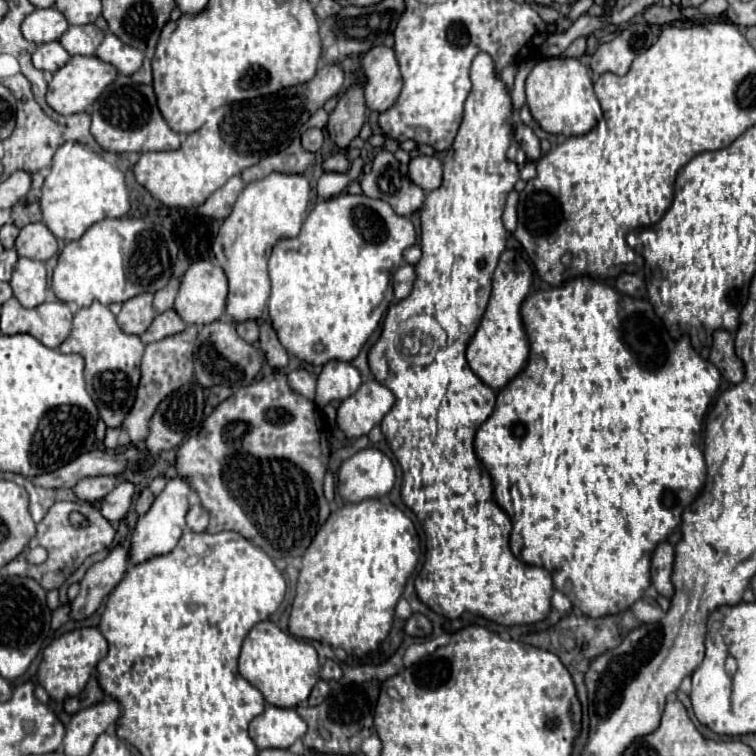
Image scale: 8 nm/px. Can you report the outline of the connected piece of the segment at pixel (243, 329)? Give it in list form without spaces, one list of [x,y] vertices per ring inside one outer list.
[[[255,319],[237,323],[235,329],[237,329],[237,333],[239,333],[245,341],[249,341],[249,343],[255,343],[255,341],[259,339],[259,327],[257,327],[257,321],[255,321]]]

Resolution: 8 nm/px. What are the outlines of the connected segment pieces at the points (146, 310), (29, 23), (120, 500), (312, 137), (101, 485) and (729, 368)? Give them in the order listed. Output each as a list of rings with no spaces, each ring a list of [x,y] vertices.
[[[141,293],[141,295],[125,301],[121,313],[117,315],[117,325],[121,327],[121,331],[125,331],[129,335],[145,333],[155,317],[151,301],[153,301],[151,293]]]
[[[49,7],[35,9],[31,15],[27,15],[25,21],[21,23],[21,33],[25,39],[41,45],[57,41],[67,31],[67,27],[69,27],[67,19],[55,7]]]
[[[119,483],[119,485],[101,501],[101,505],[99,505],[101,515],[103,515],[107,521],[111,521],[111,523],[121,521],[121,519],[127,515],[129,507],[131,507],[133,491],[135,491],[135,489],[133,489],[131,483]]]
[[[307,129],[303,135],[301,135],[301,145],[307,149],[307,151],[319,151],[321,145],[323,145],[323,131],[321,129]]]
[[[85,477],[73,487],[73,493],[79,501],[95,503],[101,501],[115,485],[117,485],[115,477]]]
[[[717,329],[713,333],[713,347],[709,353],[709,361],[721,371],[723,379],[729,383],[741,383],[743,379],[743,363],[737,359],[733,351],[733,335],[725,329]]]

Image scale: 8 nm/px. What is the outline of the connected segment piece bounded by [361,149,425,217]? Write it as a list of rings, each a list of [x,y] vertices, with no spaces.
[[[385,149],[379,151],[379,155],[373,159],[373,171],[361,179],[361,189],[363,189],[363,193],[365,193],[367,197],[371,197],[371,199],[381,199],[381,201],[389,203],[389,205],[393,207],[393,211],[395,211],[397,215],[403,215],[403,217],[413,215],[413,213],[423,205],[423,201],[425,201],[425,191],[423,191],[421,187],[417,187],[417,185],[409,179],[409,175],[407,175],[407,165],[399,163],[399,161],[393,157],[393,153],[385,151]]]

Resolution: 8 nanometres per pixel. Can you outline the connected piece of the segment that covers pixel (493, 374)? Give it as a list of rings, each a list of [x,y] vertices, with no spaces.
[[[505,249],[493,275],[493,291],[485,309],[485,315],[467,345],[467,361],[473,373],[491,389],[505,387],[527,363],[529,341],[521,323],[519,307],[531,287],[531,267],[517,249]]]

